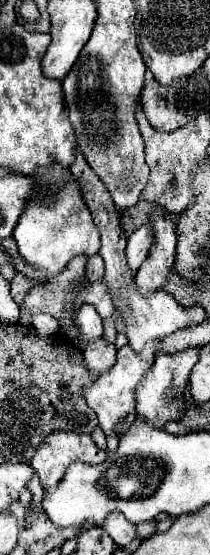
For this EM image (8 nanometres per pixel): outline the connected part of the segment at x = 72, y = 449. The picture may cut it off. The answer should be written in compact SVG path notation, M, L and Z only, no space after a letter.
M58 430L52 432L44 440L44 444L40 444L40 448L30 460L30 466L36 470L42 488L48 490L60 484L68 464L76 460L90 466L102 464L106 460L106 452L96 448L96 444L88 434Z

